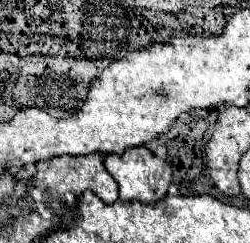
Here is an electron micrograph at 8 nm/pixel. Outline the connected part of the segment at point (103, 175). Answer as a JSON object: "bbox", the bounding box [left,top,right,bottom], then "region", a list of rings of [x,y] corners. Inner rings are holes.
{"bbox":[27,153,119,205],"region":[[[95,153],[95,155],[83,155],[83,157],[55,157],[55,159],[47,159],[47,161],[39,161],[37,163],[37,173],[35,177],[29,181],[27,189],[41,189],[47,191],[51,195],[65,195],[71,193],[73,197],[83,195],[87,189],[91,189],[97,197],[101,197],[107,205],[115,203],[119,199],[119,189],[117,189],[117,181],[107,173],[107,169],[103,167],[103,155]]]}

